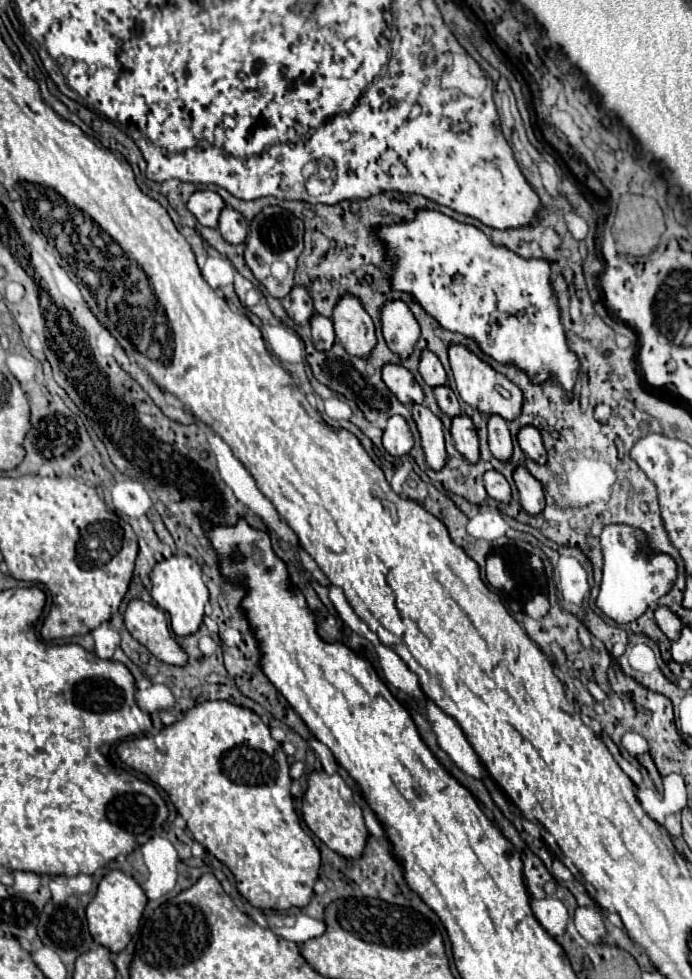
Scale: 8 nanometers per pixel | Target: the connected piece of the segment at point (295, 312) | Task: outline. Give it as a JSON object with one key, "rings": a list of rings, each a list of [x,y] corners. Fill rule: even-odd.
{"rings":[[[294,285],[292,291],[288,293],[288,297],[282,299],[282,305],[286,309],[286,313],[300,325],[306,325],[308,319],[312,317],[314,313],[314,307],[312,307],[312,299],[308,295],[308,291],[302,287],[302,285]]]}

